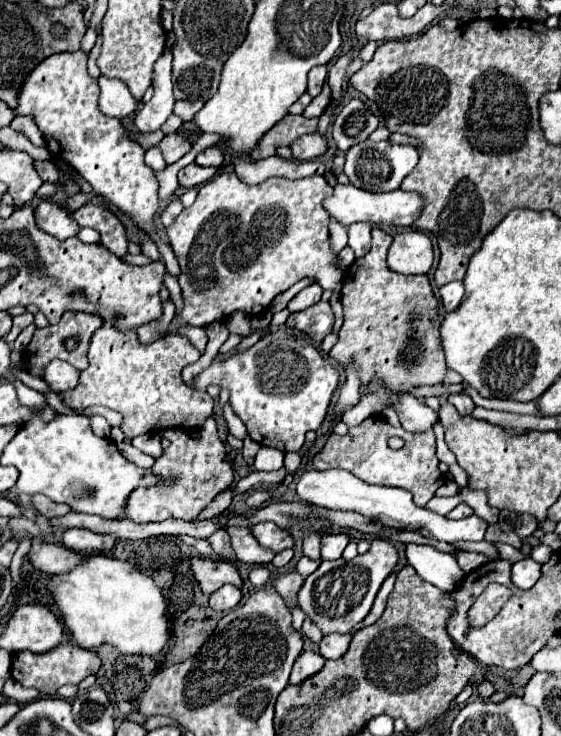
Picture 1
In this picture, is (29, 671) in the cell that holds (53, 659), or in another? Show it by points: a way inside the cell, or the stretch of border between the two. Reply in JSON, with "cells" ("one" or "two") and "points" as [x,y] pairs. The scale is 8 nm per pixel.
{"cells":"one","points":[[43,671]]}

